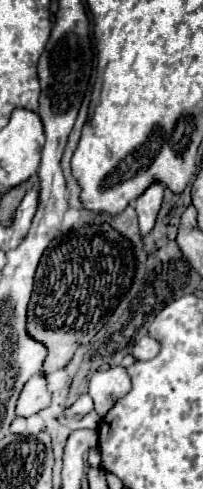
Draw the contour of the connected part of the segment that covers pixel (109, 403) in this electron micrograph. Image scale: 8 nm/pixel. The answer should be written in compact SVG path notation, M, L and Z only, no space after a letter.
M114 366L104 372L96 372L90 380L90 396L94 400L94 410L98 416L106 416L106 412L130 392L130 376L124 366Z

